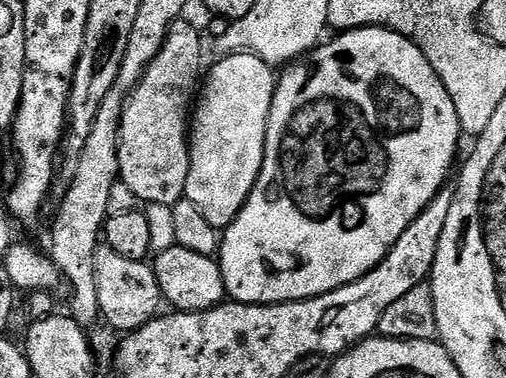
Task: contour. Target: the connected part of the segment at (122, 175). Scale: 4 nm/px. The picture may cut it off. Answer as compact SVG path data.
M179 20L172 24L172 28L166 37L164 48L160 48L160 52L156 56L156 60L152 60L152 64L146 69L146 74L138 82L138 86L130 97L126 100L126 107L122 113L122 127L120 128L120 140L118 141L118 177L121 185L127 186L136 197L142 201L142 204L160 204L161 206L175 206L186 193L186 185L188 184L188 168L190 167L190 143L188 141L188 131L192 121L192 107L196 102L196 95L200 90L200 79L204 74L204 66L202 70L202 38L198 35L198 30L192 23L187 20Z

